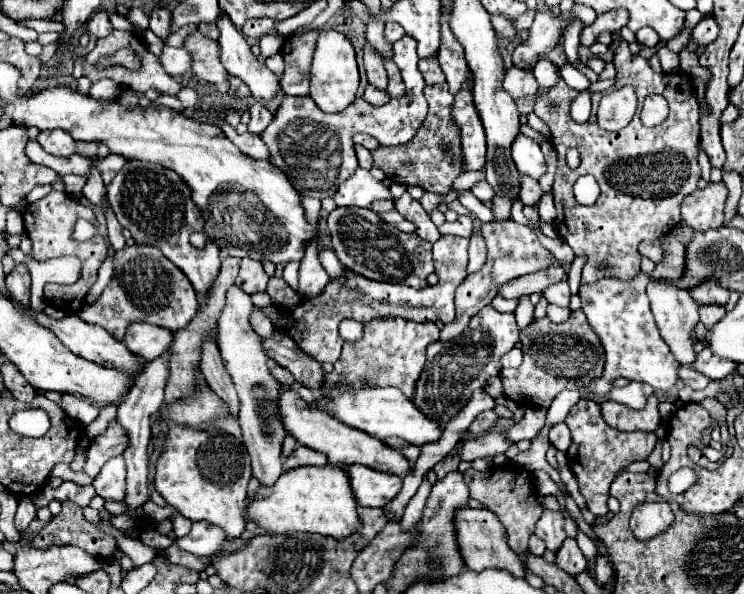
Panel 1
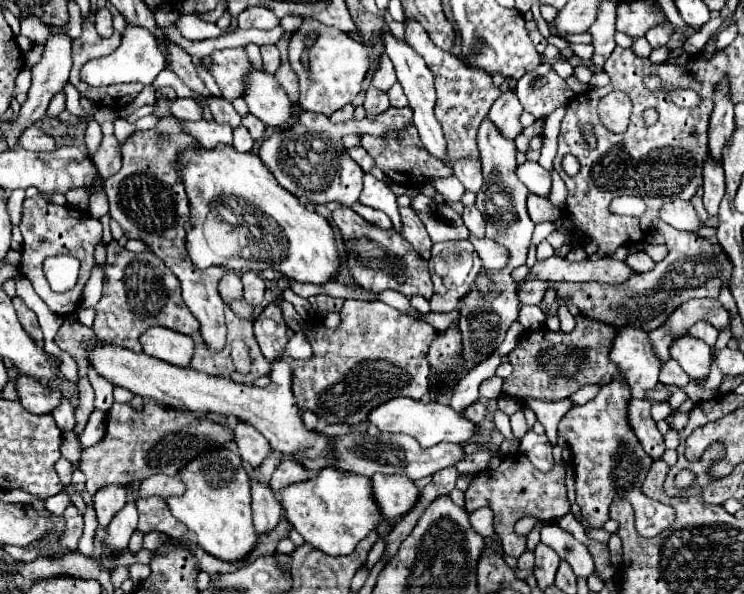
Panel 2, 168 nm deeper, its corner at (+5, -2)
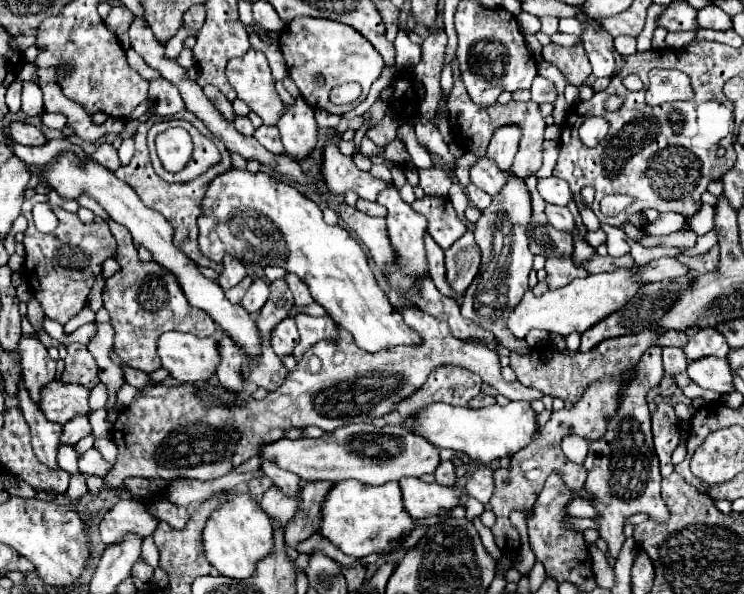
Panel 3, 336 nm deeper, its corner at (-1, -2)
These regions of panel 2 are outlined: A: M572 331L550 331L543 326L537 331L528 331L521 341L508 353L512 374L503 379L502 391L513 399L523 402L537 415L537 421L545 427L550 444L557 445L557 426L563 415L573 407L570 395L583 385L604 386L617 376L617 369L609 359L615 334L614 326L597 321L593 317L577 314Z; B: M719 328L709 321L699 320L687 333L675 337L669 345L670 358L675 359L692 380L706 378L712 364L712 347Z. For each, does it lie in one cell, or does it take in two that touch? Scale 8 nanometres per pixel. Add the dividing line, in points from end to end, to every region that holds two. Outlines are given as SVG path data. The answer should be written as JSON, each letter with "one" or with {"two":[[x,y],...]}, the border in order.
{"A":{"two":[[568,396],[555,401],[525,397],[523,401]]},"B":{"two":[[687,333],[696,336],[711,348]]}}

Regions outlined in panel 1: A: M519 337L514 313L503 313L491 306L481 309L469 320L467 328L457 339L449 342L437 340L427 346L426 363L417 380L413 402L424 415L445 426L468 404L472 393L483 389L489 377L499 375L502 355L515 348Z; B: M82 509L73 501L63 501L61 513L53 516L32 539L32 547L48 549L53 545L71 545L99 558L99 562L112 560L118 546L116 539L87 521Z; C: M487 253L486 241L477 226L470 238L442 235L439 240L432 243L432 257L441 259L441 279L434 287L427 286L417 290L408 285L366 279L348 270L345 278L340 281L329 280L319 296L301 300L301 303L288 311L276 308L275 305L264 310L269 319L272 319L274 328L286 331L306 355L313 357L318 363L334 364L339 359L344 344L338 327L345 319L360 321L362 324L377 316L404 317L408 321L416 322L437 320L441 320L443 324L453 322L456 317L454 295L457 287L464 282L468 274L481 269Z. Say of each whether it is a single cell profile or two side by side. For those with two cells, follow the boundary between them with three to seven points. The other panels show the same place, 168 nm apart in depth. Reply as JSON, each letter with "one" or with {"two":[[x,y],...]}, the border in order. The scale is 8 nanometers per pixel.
{"A":"one","B":"one","C":{"two":[[470,238],[467,247],[468,260],[466,270],[468,273]]}}

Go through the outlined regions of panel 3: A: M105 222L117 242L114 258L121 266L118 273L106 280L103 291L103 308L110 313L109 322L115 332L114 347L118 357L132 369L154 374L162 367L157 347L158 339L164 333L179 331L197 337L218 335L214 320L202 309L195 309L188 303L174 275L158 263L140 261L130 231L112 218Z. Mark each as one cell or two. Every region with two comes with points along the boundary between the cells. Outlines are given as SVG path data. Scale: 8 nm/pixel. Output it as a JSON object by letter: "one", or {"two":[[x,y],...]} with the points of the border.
{"A":"one"}

